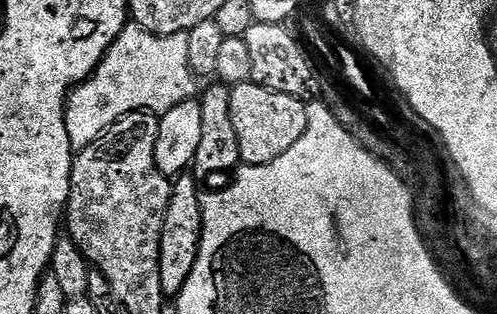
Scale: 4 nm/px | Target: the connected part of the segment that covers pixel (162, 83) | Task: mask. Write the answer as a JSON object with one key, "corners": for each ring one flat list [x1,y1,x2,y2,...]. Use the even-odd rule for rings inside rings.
{"corners":[[128,25,113,41,95,74,79,84,67,96,65,129,69,129,72,148,88,147,121,117,134,111,154,112,155,99,167,99,168,104,192,98,189,41,186,34,154,35,144,27]]}

